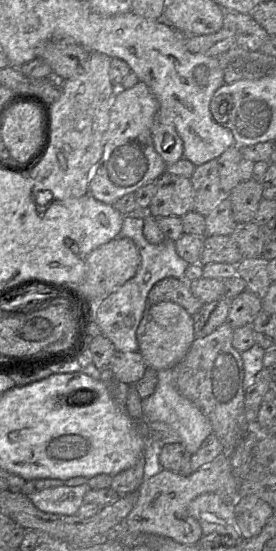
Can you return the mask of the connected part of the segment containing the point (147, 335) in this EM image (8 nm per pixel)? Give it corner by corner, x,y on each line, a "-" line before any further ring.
160,302
149,306
136,330
136,339
147,368
156,371
173,369
184,358
195,340
192,316
173,302

